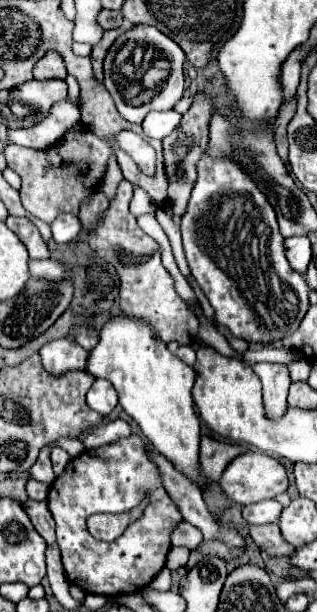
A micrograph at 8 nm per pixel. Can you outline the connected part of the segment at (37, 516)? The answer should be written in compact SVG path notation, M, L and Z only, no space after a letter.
M27 500L23 506L25 506L25 512L31 518L35 530L43 536L47 546L53 546L57 542L57 538L55 538L55 522L53 522L53 516L51 516L51 512L47 508L47 502Z

